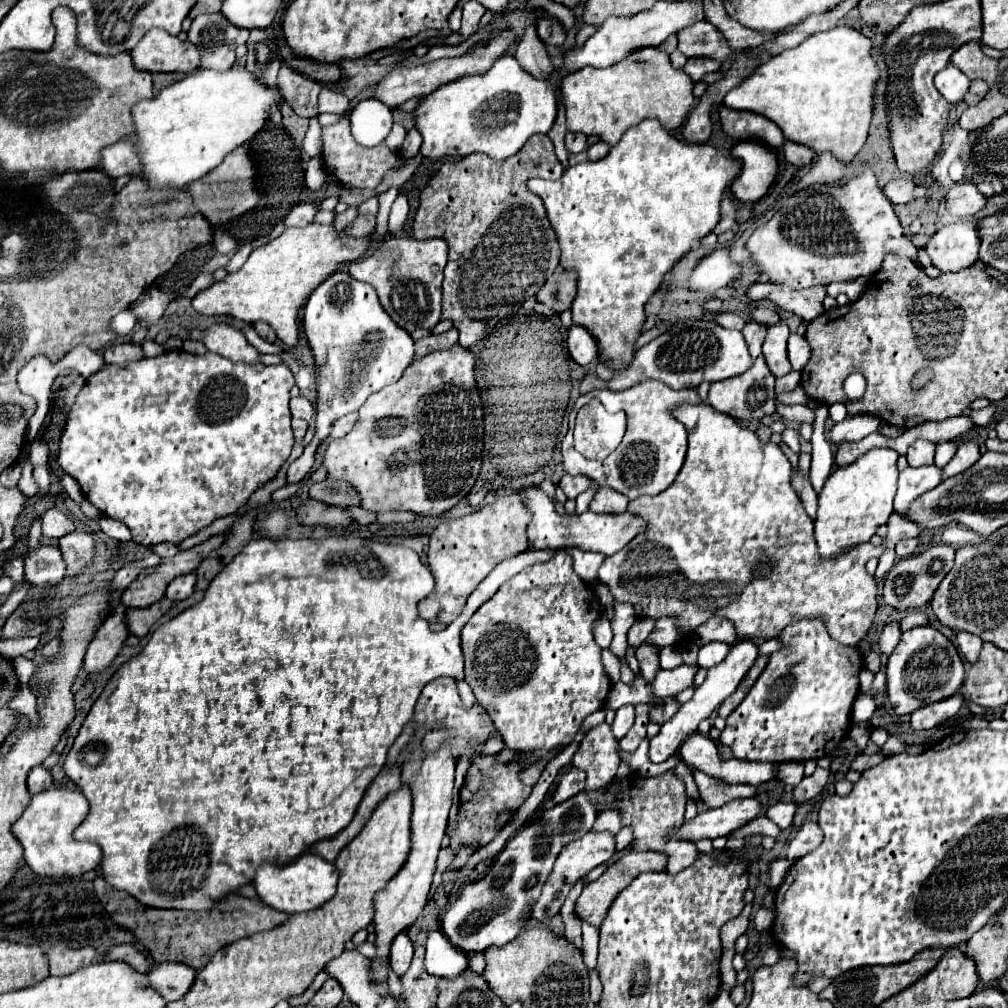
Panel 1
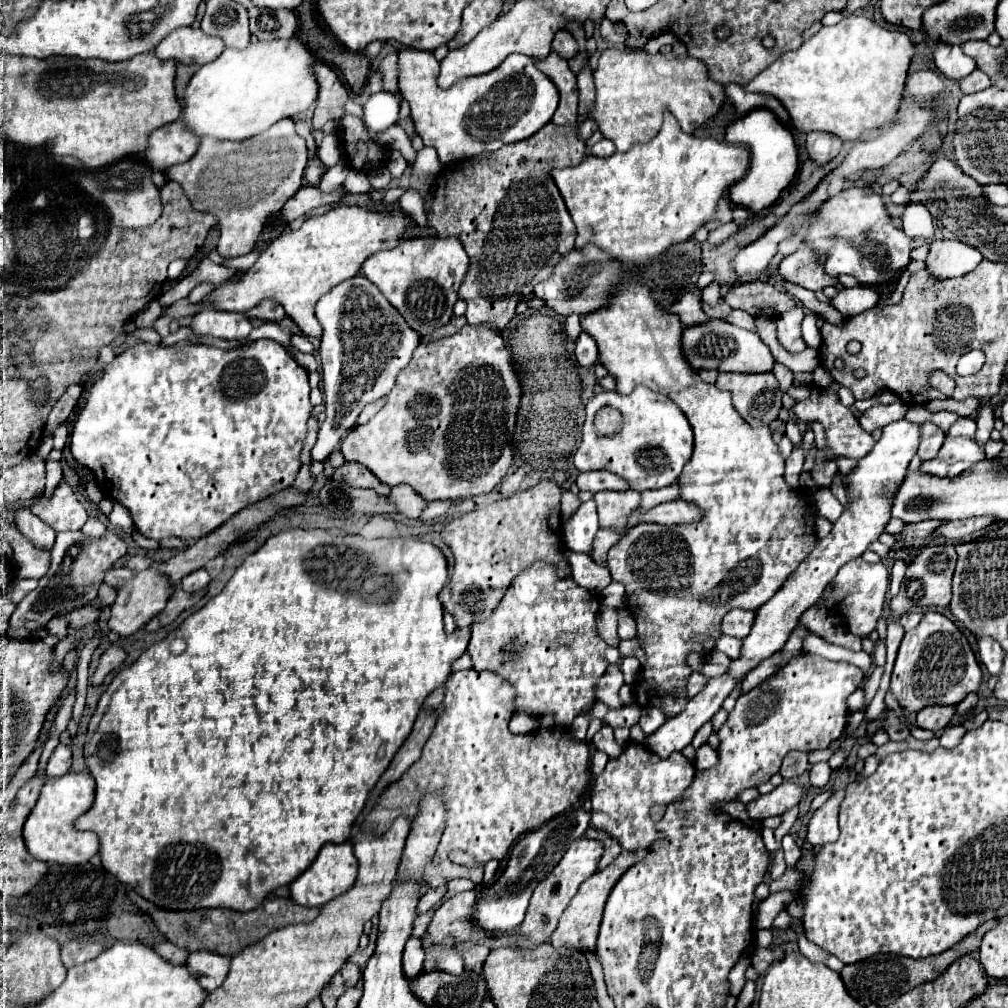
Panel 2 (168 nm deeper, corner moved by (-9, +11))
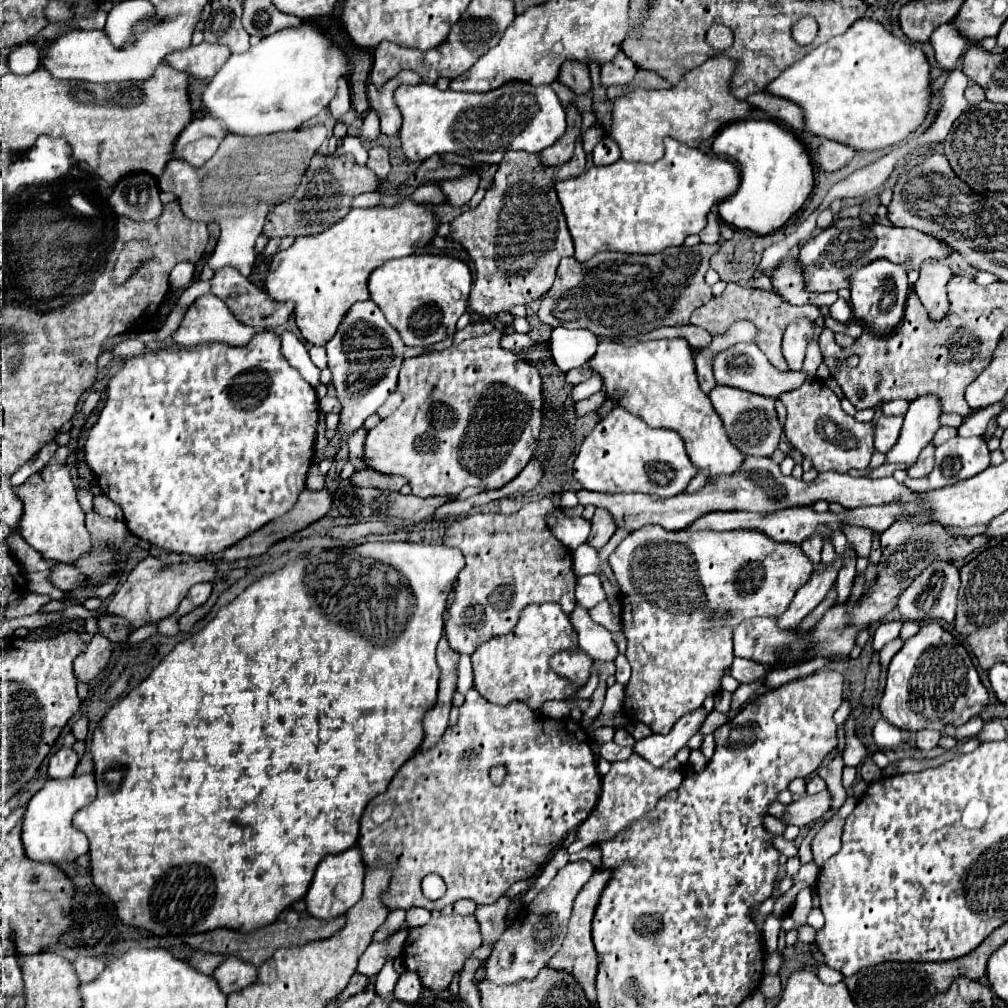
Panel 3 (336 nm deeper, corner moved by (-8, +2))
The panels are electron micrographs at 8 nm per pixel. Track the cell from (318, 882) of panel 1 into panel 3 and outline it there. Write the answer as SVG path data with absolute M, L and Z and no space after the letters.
M357 846L341 854L325 856L317 866L313 882L303 898L307 904L307 912L315 918L325 918L325 920L345 914L363 894L363 876L365 876L365 864L361 860L361 852L357 850Z

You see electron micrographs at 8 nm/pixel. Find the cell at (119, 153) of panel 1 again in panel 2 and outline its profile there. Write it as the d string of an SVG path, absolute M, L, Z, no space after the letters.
M182 119L164 125L150 133L148 137L148 149L144 151L144 159L158 171L172 167L176 163L186 163L194 157L198 151L198 137L190 133L184 125Z

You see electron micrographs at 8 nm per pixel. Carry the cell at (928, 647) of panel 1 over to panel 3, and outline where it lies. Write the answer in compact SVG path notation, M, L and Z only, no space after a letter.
M929 622L891 660L879 710L887 722L903 730L941 730L945 724L965 724L985 704L987 688L981 684L967 650L937 622Z

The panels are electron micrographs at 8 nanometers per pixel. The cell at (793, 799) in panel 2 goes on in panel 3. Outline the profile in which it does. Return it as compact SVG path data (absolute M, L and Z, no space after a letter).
M827 790L819 794L803 794L801 798L793 800L785 806L785 814L779 818L783 824L795 824L795 826L809 826L821 816L827 814L831 808L831 794Z

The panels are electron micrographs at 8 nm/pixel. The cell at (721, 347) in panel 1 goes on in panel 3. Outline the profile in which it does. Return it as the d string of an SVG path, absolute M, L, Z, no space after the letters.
M735 344L719 354L713 356L713 374L717 384L727 384L733 388L741 388L753 394L763 394L763 396L773 396L777 398L781 392L789 392L789 390L797 390L805 384L807 374L803 370L797 372L779 372L767 358L765 354L757 348L757 344Z

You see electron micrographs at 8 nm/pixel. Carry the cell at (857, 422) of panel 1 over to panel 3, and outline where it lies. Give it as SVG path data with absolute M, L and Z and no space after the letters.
M879 416L875 422L875 448L881 450L883 454L889 452L889 446L897 440L897 434L901 430L903 416Z

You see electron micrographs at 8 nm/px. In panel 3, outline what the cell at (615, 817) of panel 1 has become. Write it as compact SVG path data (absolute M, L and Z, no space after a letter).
M591 846L591 848L585 848L585 850L581 850L577 854L570 854L569 856L571 862L583 860L583 858L589 860L595 868L601 868L601 848L599 846Z

